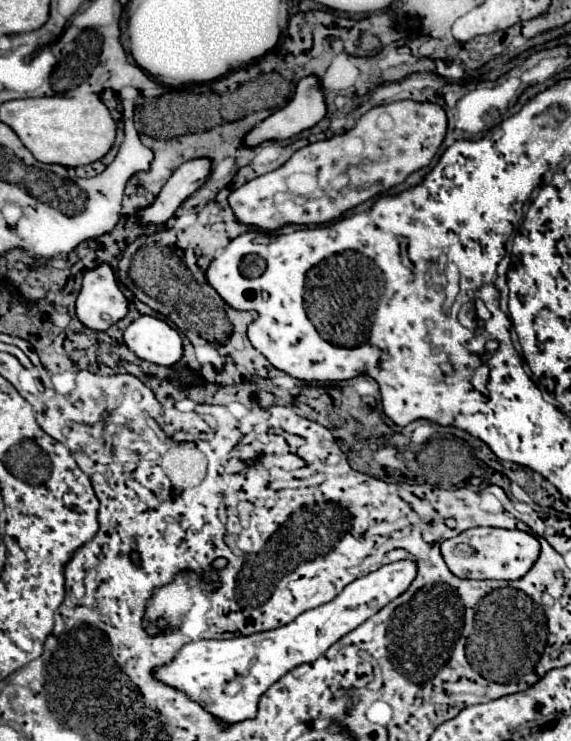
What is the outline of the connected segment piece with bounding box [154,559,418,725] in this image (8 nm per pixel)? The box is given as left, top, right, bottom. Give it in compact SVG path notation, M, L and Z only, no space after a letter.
M412 559L382 565L380 569L352 581L336 599L310 609L292 623L256 633L250 637L234 637L226 641L198 639L186 643L170 663L154 669L154 679L186 693L202 705L210 715L228 725L256 717L260 695L282 675L302 663L316 661L340 637L362 625L390 601L400 597L416 579L418 563Z

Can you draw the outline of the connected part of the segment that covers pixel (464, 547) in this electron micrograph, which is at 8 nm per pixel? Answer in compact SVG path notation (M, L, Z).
M476 527L442 543L442 557L448 569L462 579L506 579L524 577L540 555L540 541L524 531Z

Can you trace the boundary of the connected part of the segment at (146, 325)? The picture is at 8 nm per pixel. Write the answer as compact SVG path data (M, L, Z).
M142 315L132 321L124 331L124 339L140 359L156 365L170 367L178 363L184 353L182 335L170 327L168 321L152 315Z

